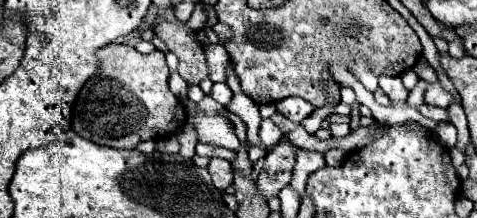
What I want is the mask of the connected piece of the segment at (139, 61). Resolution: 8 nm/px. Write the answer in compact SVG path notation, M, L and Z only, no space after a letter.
M108 44L98 50L98 58L102 74L90 78L74 102L72 130L78 136L100 146L136 148L144 140L170 136L184 126L186 110L168 88L170 70L160 50L140 54L132 46Z

